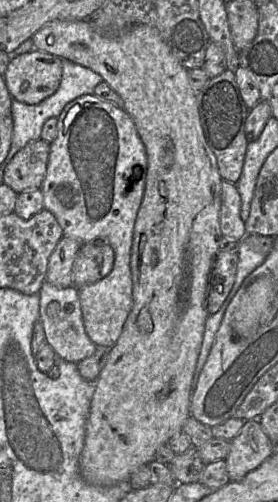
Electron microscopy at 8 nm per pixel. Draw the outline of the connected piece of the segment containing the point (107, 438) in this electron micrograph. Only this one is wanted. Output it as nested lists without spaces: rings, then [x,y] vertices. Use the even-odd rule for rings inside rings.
[[[61,20],[44,25],[31,39],[35,49],[82,65],[99,74],[103,78],[103,81],[123,100],[124,109],[132,118],[138,135],[146,149],[148,166],[145,192],[134,225],[130,260],[133,282],[133,307],[127,317],[117,343],[111,347],[106,364],[94,382],[95,391],[86,422],[84,447],[79,459],[80,474],[88,483],[98,486],[111,486],[123,482],[128,482],[129,484],[129,478],[135,469],[141,465],[148,465],[151,461],[155,461],[154,457],[158,448],[167,444],[175,433],[182,431],[184,423],[191,415],[191,385],[201,350],[206,319],[209,316],[207,311],[209,277],[215,256],[220,251],[220,242],[223,238],[220,227],[222,177],[218,170],[216,157],[207,144],[200,124],[196,92],[190,85],[188,70],[180,64],[155,28],[148,25],[139,25],[120,36],[108,36],[97,32],[86,20]]]

